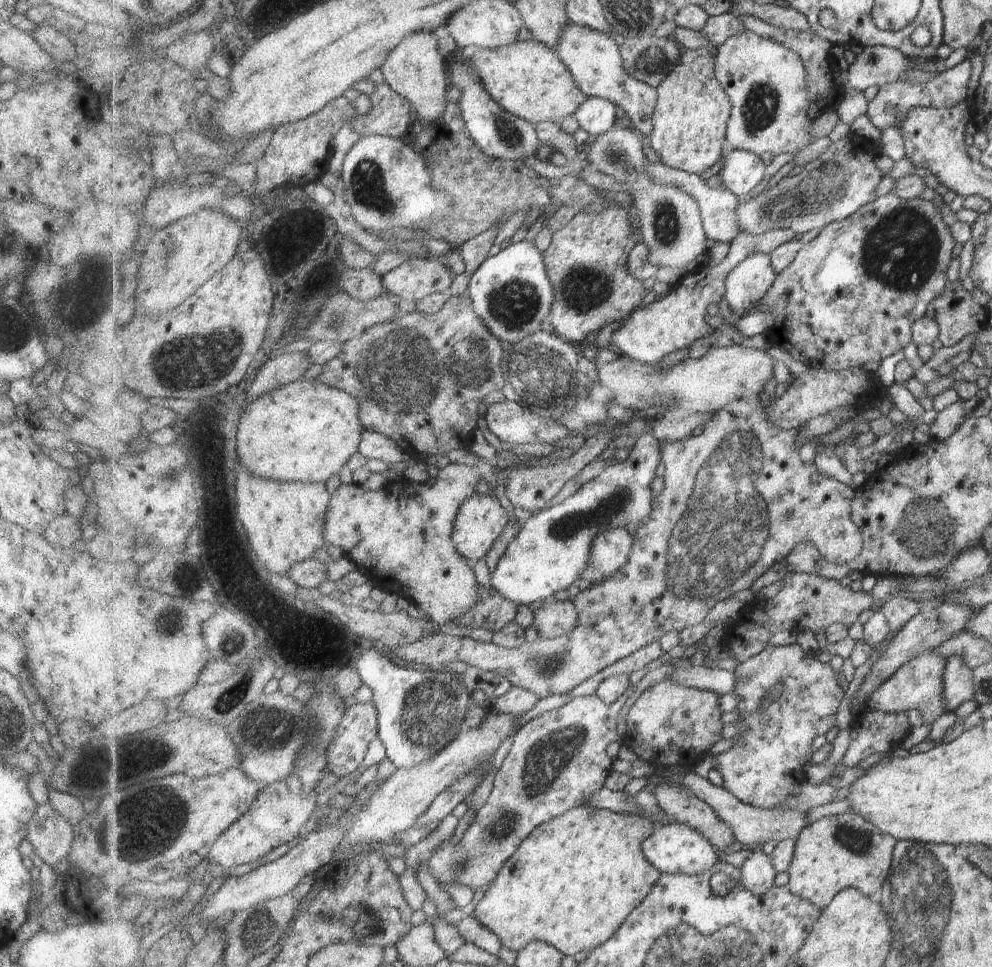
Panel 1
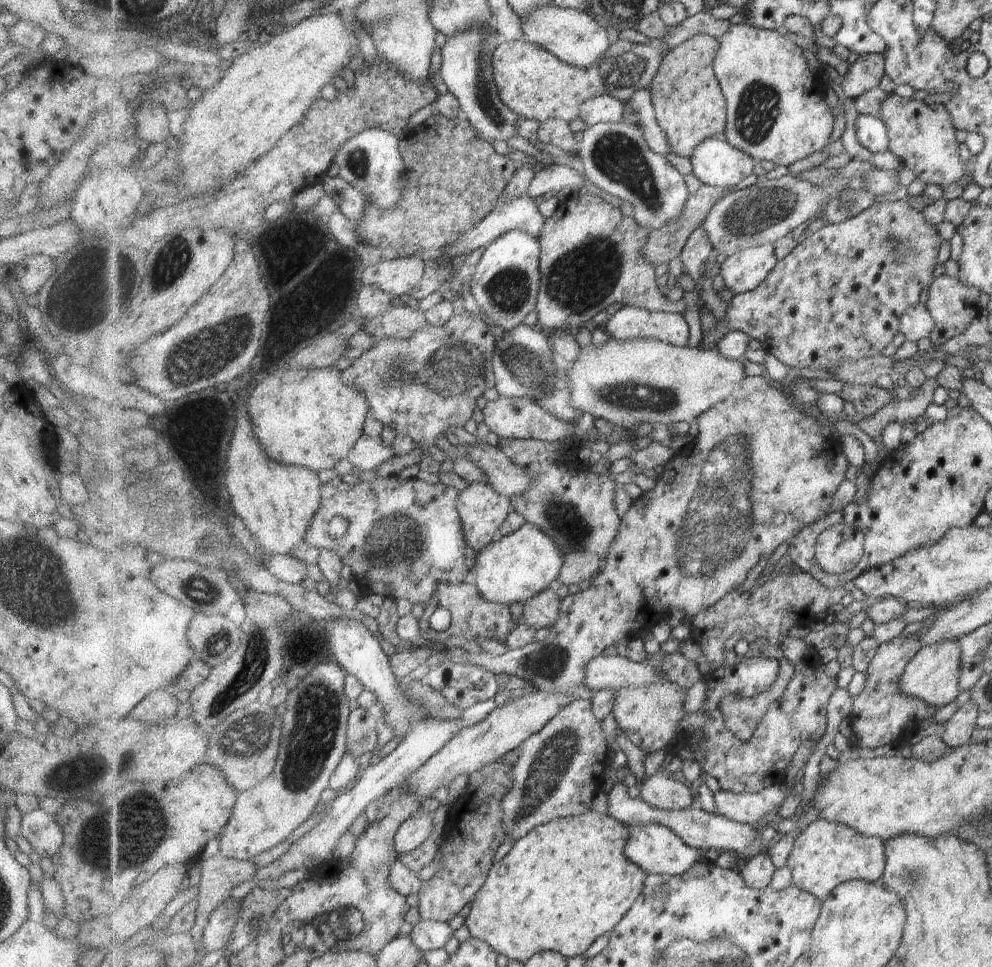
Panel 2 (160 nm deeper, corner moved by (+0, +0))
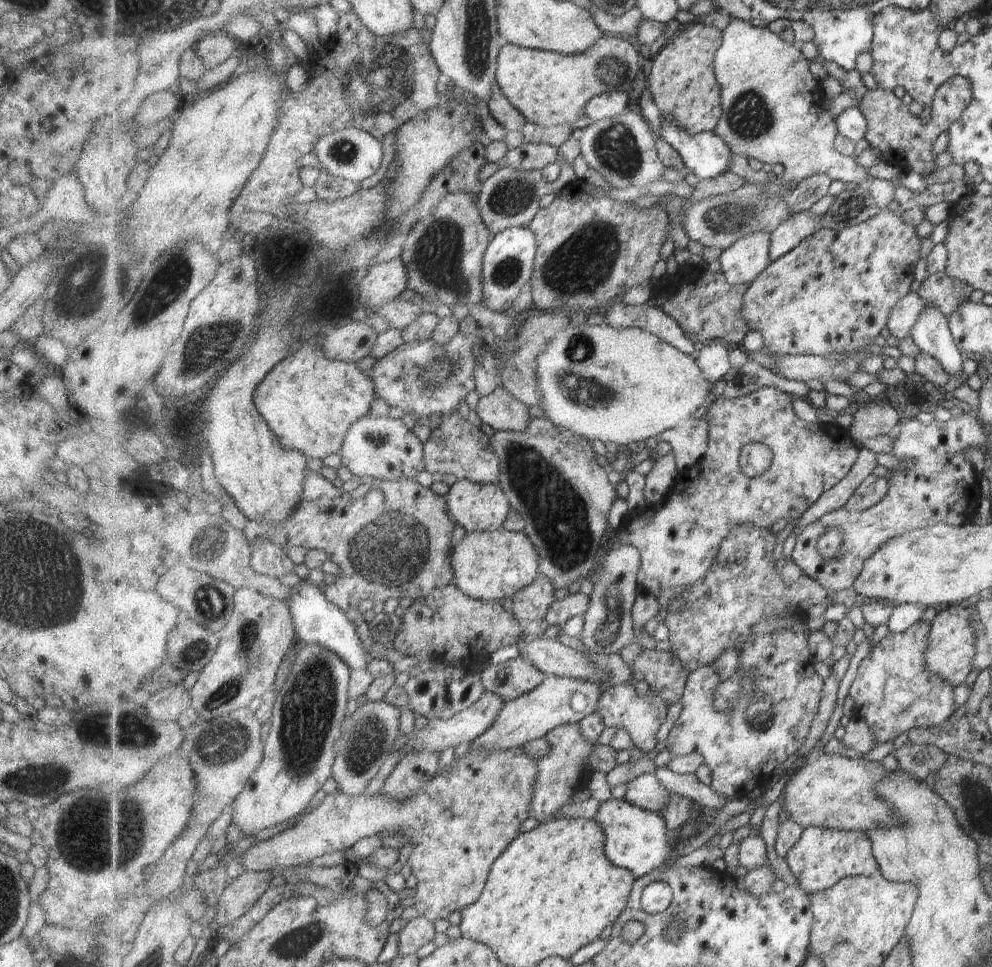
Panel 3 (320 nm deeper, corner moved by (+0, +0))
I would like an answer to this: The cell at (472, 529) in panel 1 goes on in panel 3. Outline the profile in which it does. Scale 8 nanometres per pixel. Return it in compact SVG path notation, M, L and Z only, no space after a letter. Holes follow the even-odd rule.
M458 479L447 492L448 510L467 533L493 532L504 526L512 506L499 484L479 484L469 479Z

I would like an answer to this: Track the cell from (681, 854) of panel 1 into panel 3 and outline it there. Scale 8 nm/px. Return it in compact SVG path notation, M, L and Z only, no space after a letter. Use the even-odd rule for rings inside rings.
M611 799L600 804L593 818L602 825L606 834L605 854L621 868L627 868L639 878L655 869L663 869L674 858L675 843L669 834L666 820L655 811L635 806L622 799Z

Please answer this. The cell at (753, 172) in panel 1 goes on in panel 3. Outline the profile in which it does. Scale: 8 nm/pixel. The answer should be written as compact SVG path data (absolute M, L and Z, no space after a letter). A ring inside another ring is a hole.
M661 114L659 135L677 149L686 168L699 179L712 179L729 171L729 163L735 154L715 131L692 135Z

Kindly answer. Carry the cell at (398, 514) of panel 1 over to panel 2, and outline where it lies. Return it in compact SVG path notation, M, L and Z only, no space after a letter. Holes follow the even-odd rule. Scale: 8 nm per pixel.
M391 475L355 485L347 484L336 477L322 484L321 508L310 524L305 543L319 550L340 553L343 564L351 568L361 591L380 594L384 598L405 598L412 604L424 605L433 598L439 583L458 585L469 574L471 564L465 558L466 535L458 511L460 492L439 482L435 485L427 484L415 477L403 479ZM335 516L341 516L348 523L346 533L337 539L327 534L327 522Z

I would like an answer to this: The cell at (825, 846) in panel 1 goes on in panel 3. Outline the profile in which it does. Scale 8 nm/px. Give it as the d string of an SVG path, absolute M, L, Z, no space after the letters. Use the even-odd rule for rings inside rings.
M807 827L785 857L800 886L809 894L833 888L847 877L875 876L881 871L874 846L865 831Z

